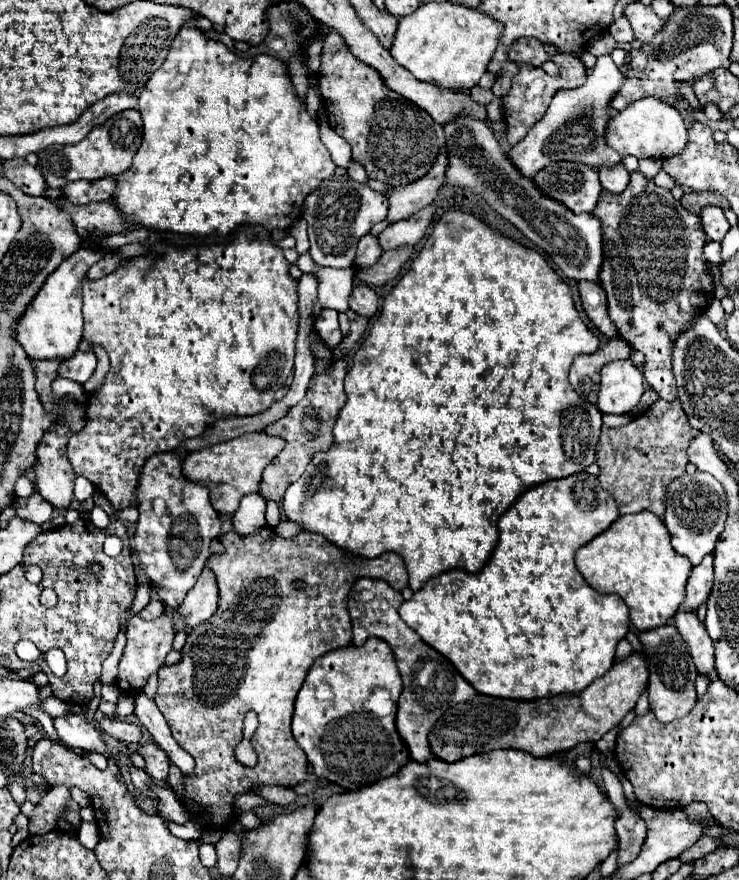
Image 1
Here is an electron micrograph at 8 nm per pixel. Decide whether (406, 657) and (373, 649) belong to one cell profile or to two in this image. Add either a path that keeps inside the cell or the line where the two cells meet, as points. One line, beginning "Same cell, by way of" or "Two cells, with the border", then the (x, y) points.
Two cells, with the border (352, 644), (360, 647), (366, 643), (366, 640), (376, 637), (390, 646), (399, 668), (401, 679), (403, 680), (403, 690), (397, 706)

